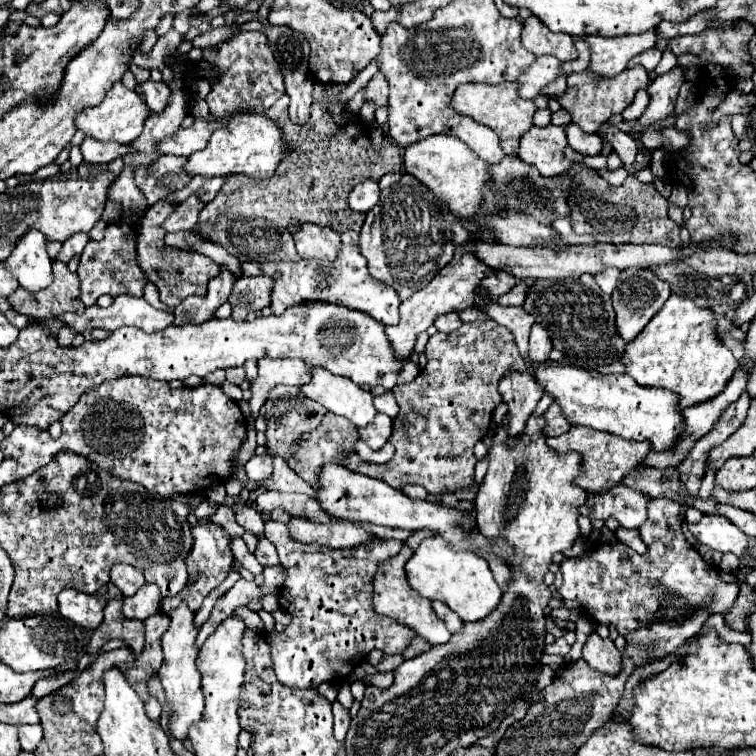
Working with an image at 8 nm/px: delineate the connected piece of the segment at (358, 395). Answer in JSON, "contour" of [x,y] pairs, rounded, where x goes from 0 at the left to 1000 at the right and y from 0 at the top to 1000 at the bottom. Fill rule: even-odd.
{"contour":[[[413,487],[413,503],[399,511],[399,519],[426,534],[434,545],[455,550],[471,563],[489,561],[500,548],[489,519],[479,516],[466,503],[431,492],[429,487]]]}

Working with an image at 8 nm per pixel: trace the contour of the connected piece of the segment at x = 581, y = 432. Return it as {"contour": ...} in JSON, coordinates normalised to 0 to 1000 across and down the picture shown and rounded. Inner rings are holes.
{"contour":[[[757,563],[749,574],[743,574],[738,579],[725,579],[722,587],[728,587],[728,593],[733,593],[735,598],[762,595],[770,601],[775,624],[765,632],[765,643],[775,646],[775,651],[780,651],[780,653],[788,653],[788,651],[796,651],[796,648],[804,648],[807,643],[812,643],[817,635],[823,635],[823,630],[833,627],[862,595],[860,585],[825,582],[807,571],[794,571],[794,569],[775,566],[775,563]]]}

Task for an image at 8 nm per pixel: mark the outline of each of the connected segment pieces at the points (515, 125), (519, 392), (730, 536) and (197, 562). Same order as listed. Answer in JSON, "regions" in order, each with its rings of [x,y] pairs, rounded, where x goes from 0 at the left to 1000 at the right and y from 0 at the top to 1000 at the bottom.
{"regions":[[[[667,108],[667,111],[656,111],[656,114],[611,111],[611,114],[603,116],[603,122],[598,127],[598,140],[603,143],[603,148],[619,151],[627,159],[648,167],[659,177],[664,198],[669,204],[683,204],[688,183],[706,167],[704,164],[704,153],[709,148],[709,138],[701,135],[701,132],[688,130],[683,108]]],[[[672,489],[669,497],[664,497],[659,513],[661,513],[661,521],[664,521],[667,532],[675,540],[672,571],[677,577],[683,577],[693,566],[696,550],[704,548],[712,529],[717,526],[717,521],[720,521],[717,511],[712,508],[704,489],[693,489],[693,492]]],[[[931,680],[923,693],[910,693],[913,704],[934,722],[960,733],[968,730],[974,735],[984,735],[989,725],[992,709],[987,709],[979,698],[974,698],[958,683],[937,683]]],[[[259,693],[254,696],[254,712],[257,712],[257,720],[254,720],[254,728],[251,733],[246,735],[246,751],[249,751],[249,772],[243,775],[241,783],[235,783],[233,788],[225,788],[220,794],[214,794],[214,802],[212,807],[217,812],[225,812],[230,804],[238,802],[238,796],[246,796],[249,804],[254,810],[262,810],[267,804],[267,796],[270,791],[294,772],[294,767],[302,762],[304,757],[304,749],[310,743],[310,733],[304,728],[304,717],[307,717],[307,709],[288,693]]]]}

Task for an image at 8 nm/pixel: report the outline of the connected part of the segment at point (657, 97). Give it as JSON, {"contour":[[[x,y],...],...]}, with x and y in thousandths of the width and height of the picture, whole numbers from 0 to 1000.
{"contour":[[[902,87],[889,90],[884,98],[873,98],[865,108],[860,108],[860,138],[854,148],[847,153],[847,161],[852,167],[860,167],[868,159],[884,156],[892,148],[894,127],[899,122],[899,114],[907,108],[907,93]]]}

